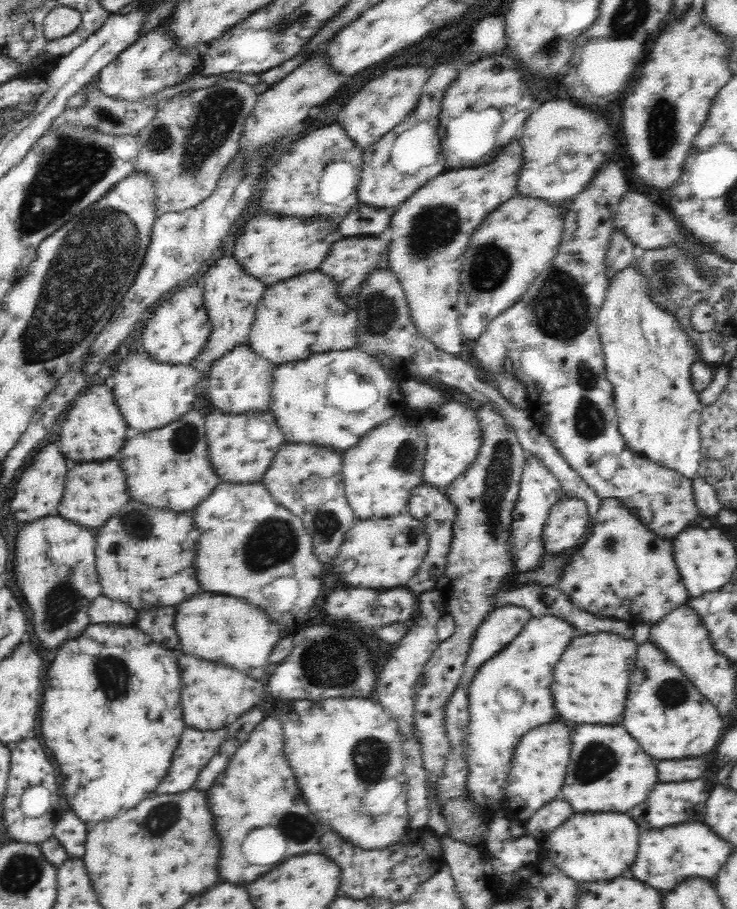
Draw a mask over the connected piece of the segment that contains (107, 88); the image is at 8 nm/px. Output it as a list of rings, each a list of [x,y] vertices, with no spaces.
[[[168,16],[160,25],[123,50],[114,62],[99,72],[98,88],[112,98],[139,100],[168,87],[188,82],[188,78],[196,76],[204,64],[205,52],[208,51],[210,41],[194,44],[194,48],[185,48],[185,45],[176,39],[173,24],[173,16]]]

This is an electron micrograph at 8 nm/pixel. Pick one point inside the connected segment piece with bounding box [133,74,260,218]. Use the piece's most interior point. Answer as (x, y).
(182, 151)

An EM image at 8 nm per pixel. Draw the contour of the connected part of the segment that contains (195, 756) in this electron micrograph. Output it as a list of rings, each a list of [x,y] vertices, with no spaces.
[[[185,726],[168,774],[156,787],[154,794],[180,793],[193,788],[198,773],[210,762],[228,736],[228,728],[192,728]]]

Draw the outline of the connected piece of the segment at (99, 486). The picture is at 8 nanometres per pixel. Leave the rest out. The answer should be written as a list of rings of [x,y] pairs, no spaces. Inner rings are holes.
[[[115,457],[110,460],[71,463],[65,482],[65,491],[56,513],[88,528],[97,529],[110,516],[118,514],[130,499],[125,469]]]

